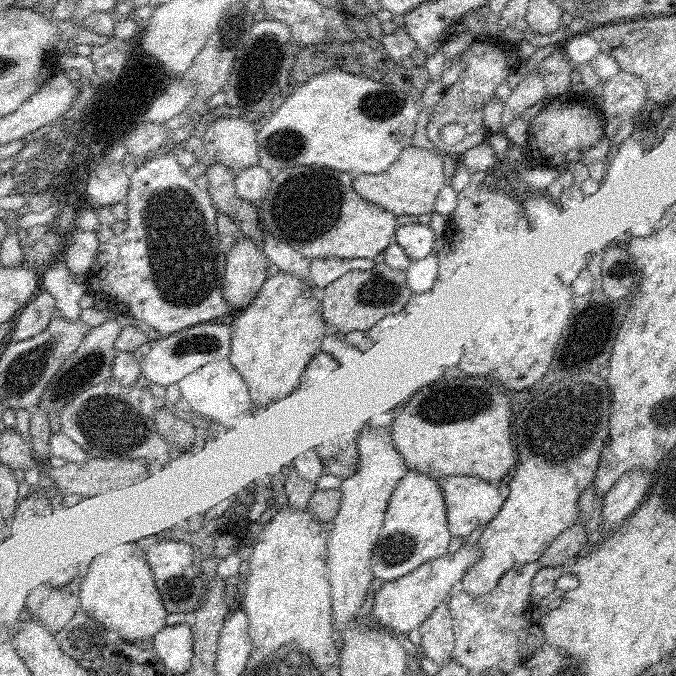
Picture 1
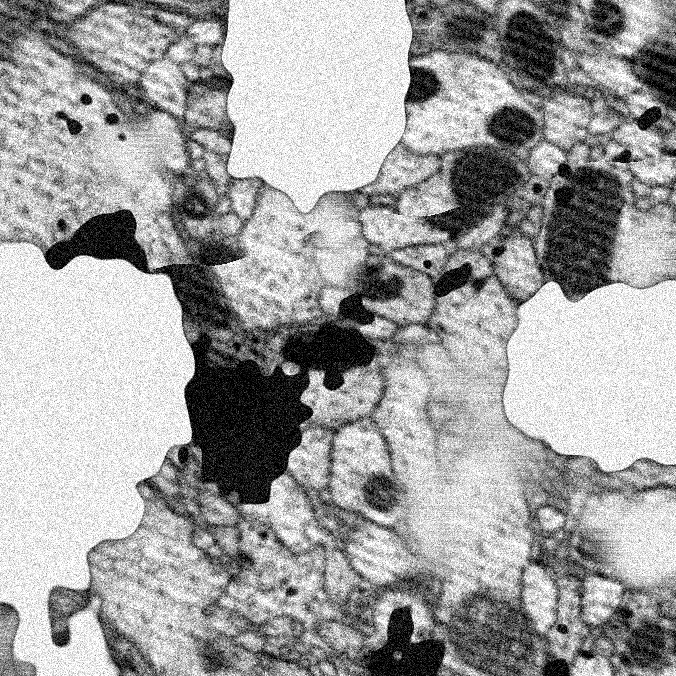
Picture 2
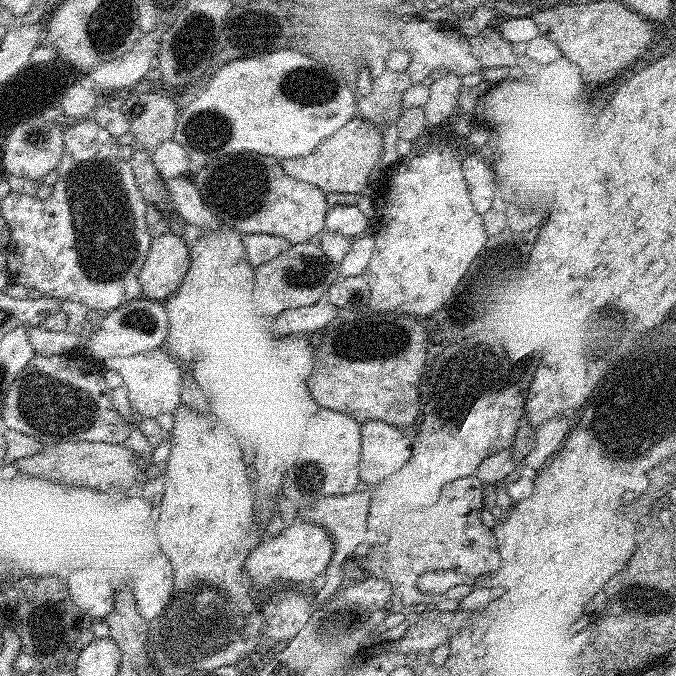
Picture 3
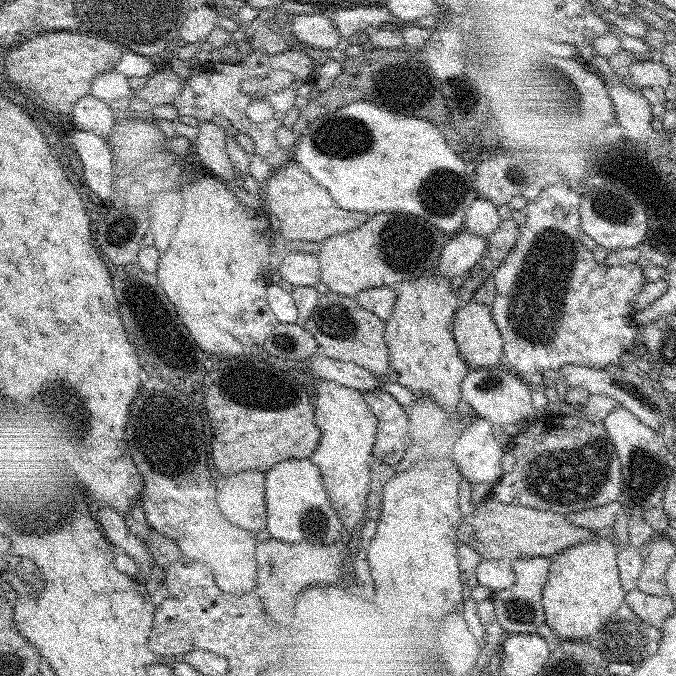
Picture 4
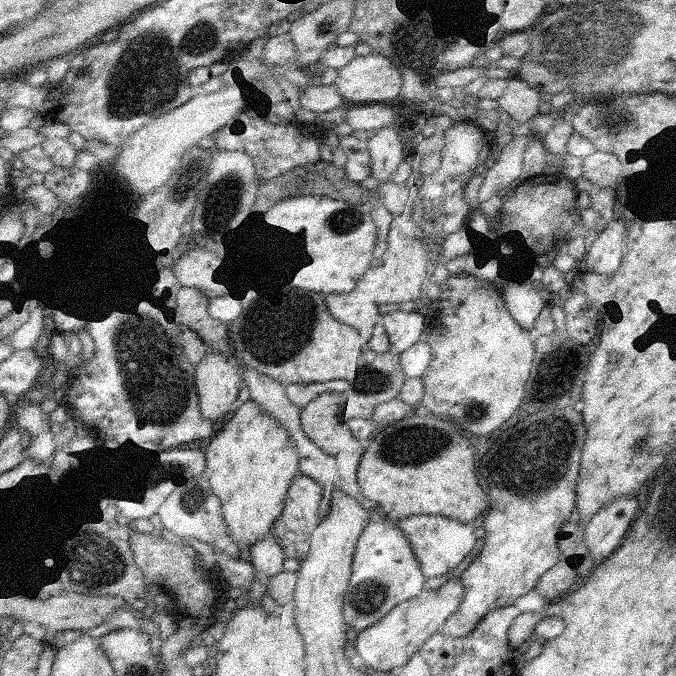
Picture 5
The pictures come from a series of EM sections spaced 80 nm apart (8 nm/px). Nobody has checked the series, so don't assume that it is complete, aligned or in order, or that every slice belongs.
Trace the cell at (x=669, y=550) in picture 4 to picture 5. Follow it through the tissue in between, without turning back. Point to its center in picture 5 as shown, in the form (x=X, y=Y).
(x=18, y=665)

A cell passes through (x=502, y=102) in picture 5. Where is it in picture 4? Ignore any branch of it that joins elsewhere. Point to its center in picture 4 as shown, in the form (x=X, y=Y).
(x=199, y=23)

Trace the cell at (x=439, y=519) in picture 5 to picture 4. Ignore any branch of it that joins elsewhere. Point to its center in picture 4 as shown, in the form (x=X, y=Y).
(x=242, y=498)

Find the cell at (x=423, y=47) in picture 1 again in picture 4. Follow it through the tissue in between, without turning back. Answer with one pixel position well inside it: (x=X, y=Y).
(x=317, y=30)

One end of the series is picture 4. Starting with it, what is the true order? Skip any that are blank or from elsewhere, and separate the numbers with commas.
4, 3, 2, 1, 5

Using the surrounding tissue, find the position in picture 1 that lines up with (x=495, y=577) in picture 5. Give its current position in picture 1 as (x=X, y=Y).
(x=519, y=532)

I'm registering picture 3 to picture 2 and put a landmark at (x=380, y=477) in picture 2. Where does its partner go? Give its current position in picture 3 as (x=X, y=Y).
(x=307, y=467)

